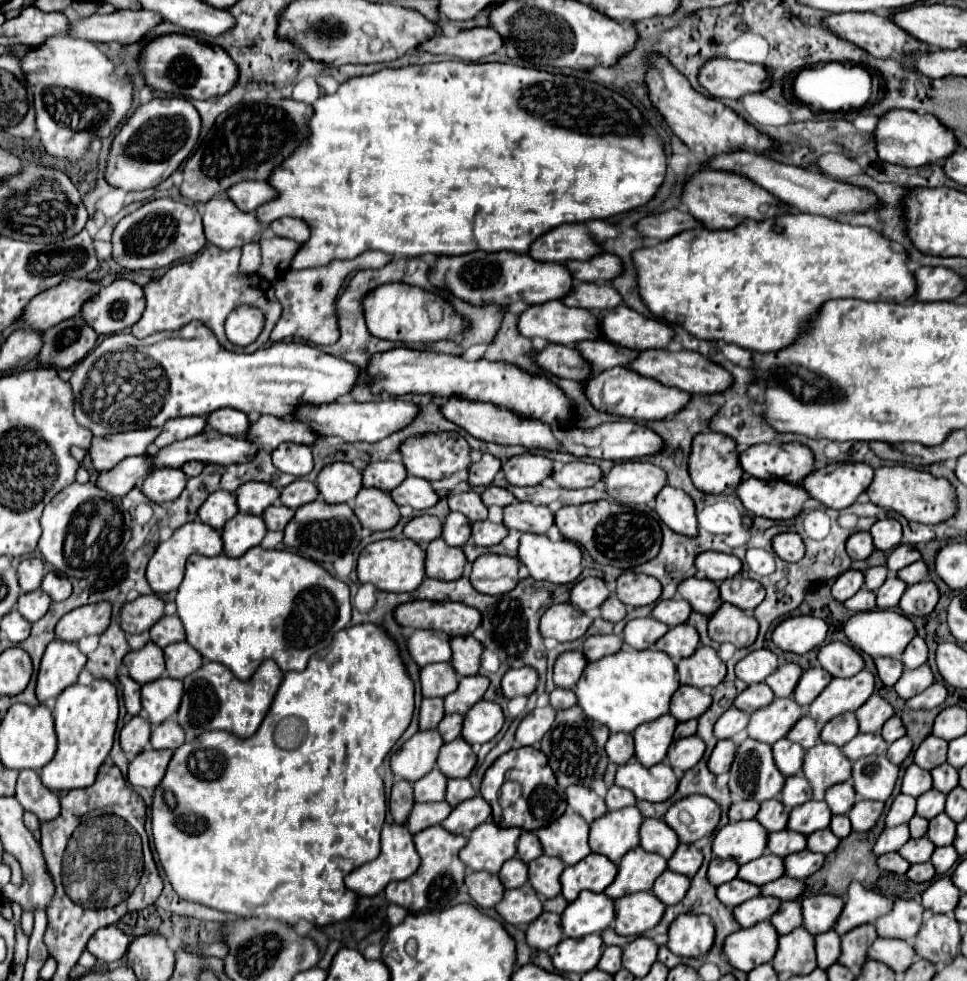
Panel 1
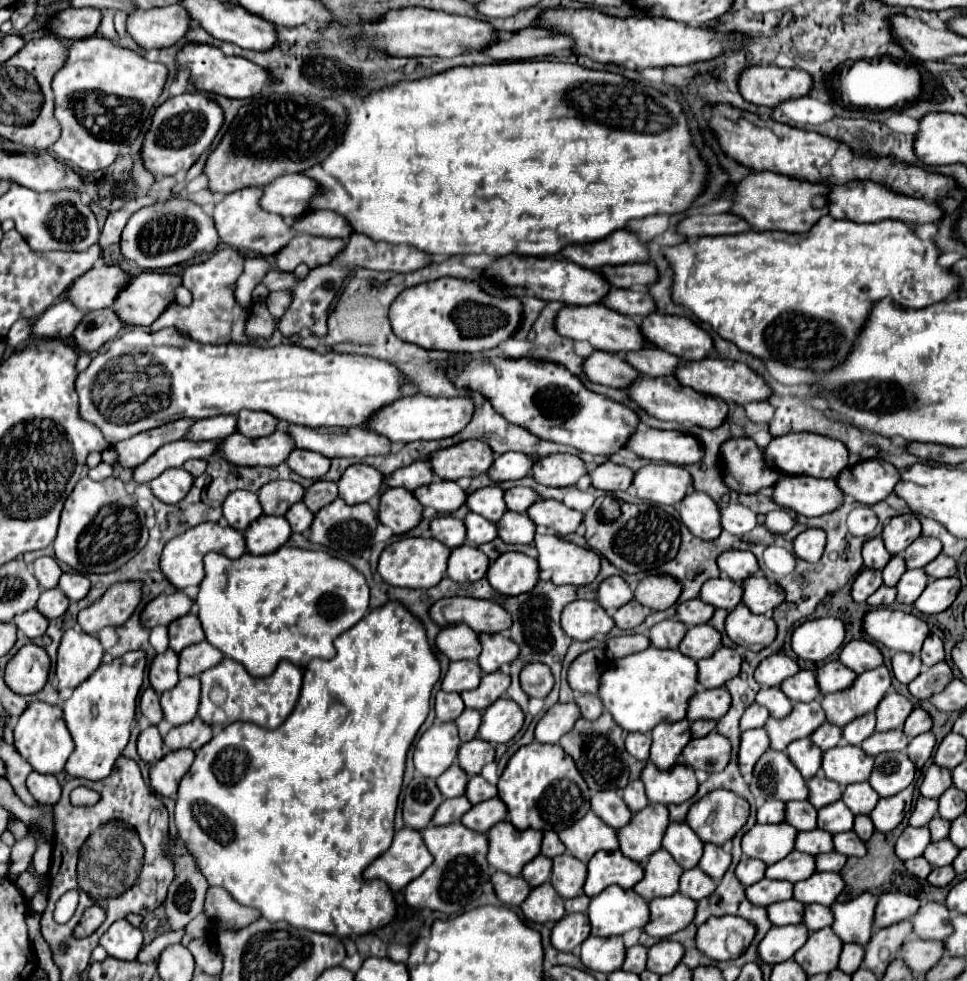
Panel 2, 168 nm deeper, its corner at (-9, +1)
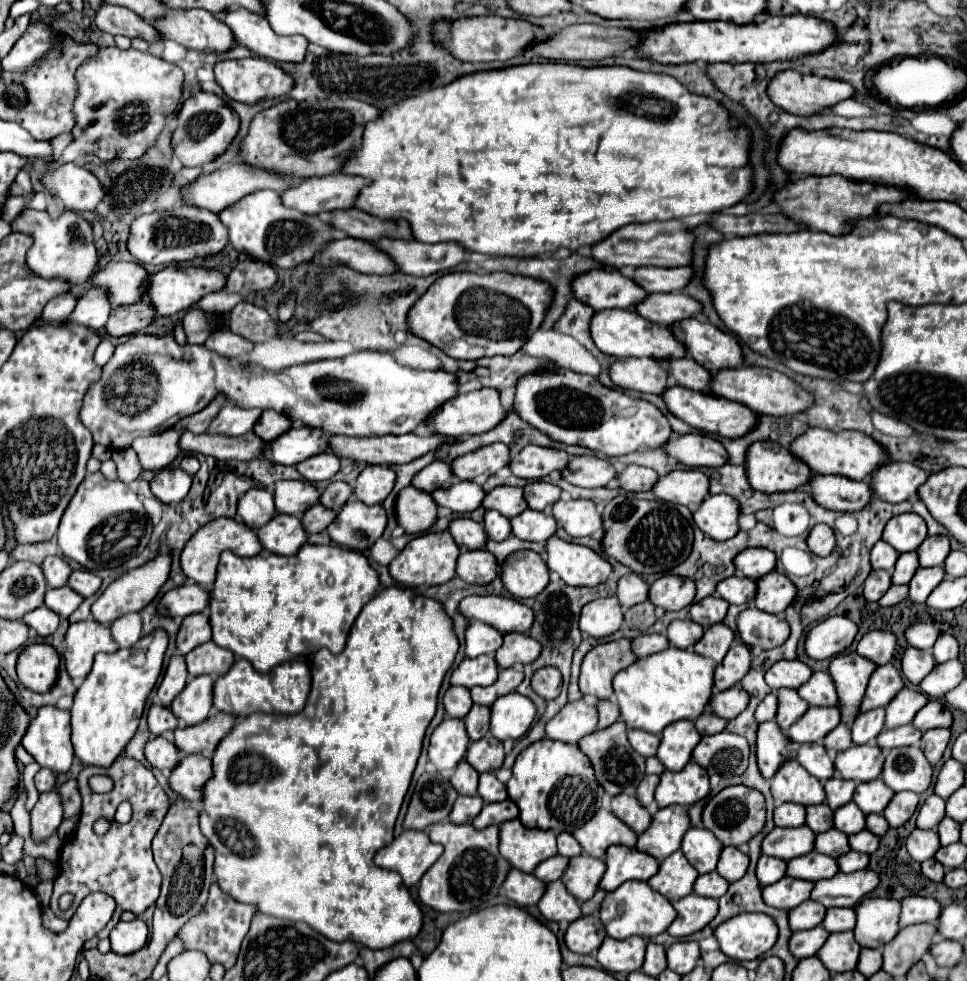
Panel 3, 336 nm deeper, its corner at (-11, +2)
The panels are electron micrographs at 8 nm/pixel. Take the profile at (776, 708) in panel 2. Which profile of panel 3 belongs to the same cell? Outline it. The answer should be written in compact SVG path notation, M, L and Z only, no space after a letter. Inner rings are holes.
M779 688L777 690L777 700L779 700L779 706L777 706L777 716L775 716L775 722L779 724L781 730L787 730L795 720L799 720L805 710L809 708L809 704L805 700L799 698L799 694L795 690L787 690L787 688Z

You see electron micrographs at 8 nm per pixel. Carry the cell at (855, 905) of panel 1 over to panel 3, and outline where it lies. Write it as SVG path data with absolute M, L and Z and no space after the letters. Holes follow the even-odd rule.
M907 896L901 900L901 916L899 916L899 926L911 926L919 922L937 922L939 918L941 904L933 898L923 898L923 896Z

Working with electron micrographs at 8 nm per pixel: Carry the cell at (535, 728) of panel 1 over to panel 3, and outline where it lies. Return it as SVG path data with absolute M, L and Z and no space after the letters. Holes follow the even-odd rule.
M585 700L567 702L545 726L547 738L577 744L579 738L591 734L597 726L597 708Z

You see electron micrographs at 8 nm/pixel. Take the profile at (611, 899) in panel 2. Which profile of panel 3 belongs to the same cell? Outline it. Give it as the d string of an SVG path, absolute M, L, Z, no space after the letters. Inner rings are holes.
M631 880L631 882L625 882L621 884L617 890L609 892L601 904L601 922L607 930L607 934L611 938L617 938L617 940L623 940L627 936L643 936L643 938L649 938L649 936L655 936L655 934L661 934L669 928L669 924L675 920L675 910L673 906L669 904L667 898L663 898L661 894L657 894L655 890L651 890L645 882L639 882L639 880Z

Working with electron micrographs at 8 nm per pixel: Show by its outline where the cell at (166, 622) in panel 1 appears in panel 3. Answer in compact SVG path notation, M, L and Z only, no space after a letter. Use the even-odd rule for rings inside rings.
M197 612L197 614L189 614L183 622L181 628L177 632L177 650L181 654L191 652L195 646L209 642L211 640L211 626L207 620L207 614Z

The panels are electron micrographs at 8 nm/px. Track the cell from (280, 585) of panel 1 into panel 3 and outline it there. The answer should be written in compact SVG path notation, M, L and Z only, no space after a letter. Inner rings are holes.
M305 544L303 548L299 548L297 554L293 556L277 556L277 554L271 554L271 556L253 556L253 558L241 558L241 556L235 556L233 552L223 552L221 554L221 560L219 560L219 566L217 566L217 580L209 592L209 624L213 628L213 642L219 644L221 648L227 648L231 650L233 654L249 660L253 664L253 668L257 672L269 672L271 668L275 668L277 664L285 662L285 660L311 660L313 654L321 648L329 648L333 654L339 654L343 648L345 648L345 640L347 640L347 634L355 622L355 618L359 616L361 608L373 600L373 596L377 594L377 586L379 586L379 578L377 578L377 572L369 566L367 558L359 552L353 552L353 550L343 550L339 546L315 546L315 544Z

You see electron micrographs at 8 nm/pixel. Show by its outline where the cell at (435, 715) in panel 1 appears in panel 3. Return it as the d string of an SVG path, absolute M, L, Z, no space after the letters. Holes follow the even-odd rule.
M449 688L443 696L443 706L445 706L445 712L447 716L451 718L465 718L467 712L471 710L473 706L473 700L469 696L469 690L467 688Z

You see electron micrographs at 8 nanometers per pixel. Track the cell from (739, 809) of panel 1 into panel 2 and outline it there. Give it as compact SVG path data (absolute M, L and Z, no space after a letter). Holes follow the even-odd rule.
M765 801L757 809L757 823L783 823L783 821L785 821L783 801Z

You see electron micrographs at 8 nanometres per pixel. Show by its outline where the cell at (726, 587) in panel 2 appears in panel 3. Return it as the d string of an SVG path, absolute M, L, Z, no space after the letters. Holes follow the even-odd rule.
M731 576L717 584L717 594L729 604L745 604L755 596L755 582L749 578Z

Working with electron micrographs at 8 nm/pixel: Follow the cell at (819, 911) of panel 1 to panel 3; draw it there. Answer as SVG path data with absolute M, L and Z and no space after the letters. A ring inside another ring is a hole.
M863 898L855 906L855 940L863 948L883 948L899 932L899 900Z

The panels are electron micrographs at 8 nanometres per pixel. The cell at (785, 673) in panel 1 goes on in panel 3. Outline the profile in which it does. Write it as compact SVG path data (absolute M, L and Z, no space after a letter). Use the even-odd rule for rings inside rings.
M813 672L807 684L801 684L797 692L811 706L835 706L837 702L837 692L827 672Z

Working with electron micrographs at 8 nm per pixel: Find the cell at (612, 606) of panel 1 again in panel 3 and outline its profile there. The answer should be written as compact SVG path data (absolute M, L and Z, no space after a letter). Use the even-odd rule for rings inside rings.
M641 602L631 606L629 610L625 610L625 624L633 630L645 632L647 628L651 628L655 624L655 606L651 602Z

